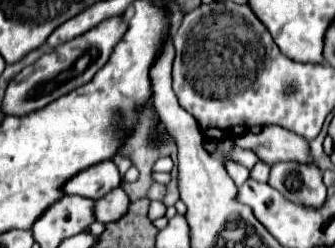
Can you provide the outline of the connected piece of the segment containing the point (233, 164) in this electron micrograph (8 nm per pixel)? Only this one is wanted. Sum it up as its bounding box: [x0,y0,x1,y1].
[223,159,249,187]

